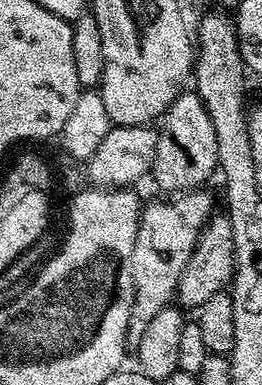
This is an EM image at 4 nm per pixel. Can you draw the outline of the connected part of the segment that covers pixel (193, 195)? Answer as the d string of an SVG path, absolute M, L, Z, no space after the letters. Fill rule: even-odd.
M204 187L194 188L180 194L170 195L165 200L153 200L144 205L139 218L139 230L135 234L133 263L133 305L127 322L127 341L135 346L143 338L143 330L159 310L170 307L177 295L179 274L187 266L197 245L197 239L209 217L214 215L213 196Z

